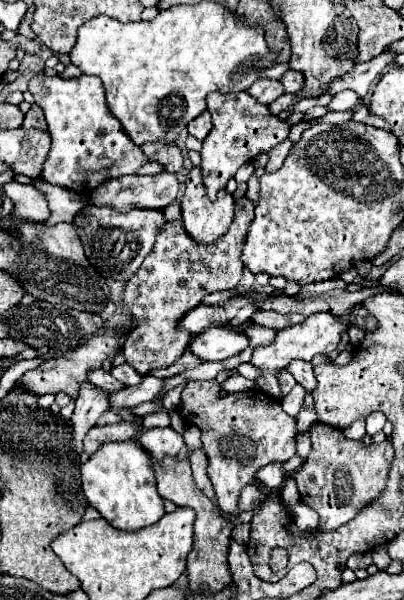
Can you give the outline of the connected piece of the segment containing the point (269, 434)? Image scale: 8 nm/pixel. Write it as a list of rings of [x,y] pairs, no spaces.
[[[209,380],[209,382],[187,382],[181,394],[181,406],[179,406],[179,414],[189,422],[195,424],[201,432],[203,432],[203,450],[209,456],[209,478],[213,482],[215,488],[215,496],[217,502],[221,504],[223,512],[227,514],[235,514],[239,508],[239,492],[251,484],[255,480],[255,474],[259,468],[263,468],[269,462],[275,460],[289,460],[291,456],[295,456],[295,438],[297,438],[297,418],[289,416],[283,408],[281,402],[263,394],[261,390],[251,390],[243,396],[243,392],[237,394],[229,394],[225,398],[217,398],[217,380]]]

